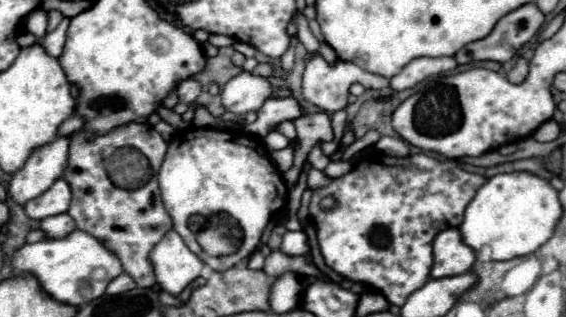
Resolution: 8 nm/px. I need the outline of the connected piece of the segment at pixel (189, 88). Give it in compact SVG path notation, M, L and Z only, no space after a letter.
M185 79L179 87L177 87L177 95L179 95L179 101L181 103L195 103L195 99L199 97L201 93L201 83L197 79Z

